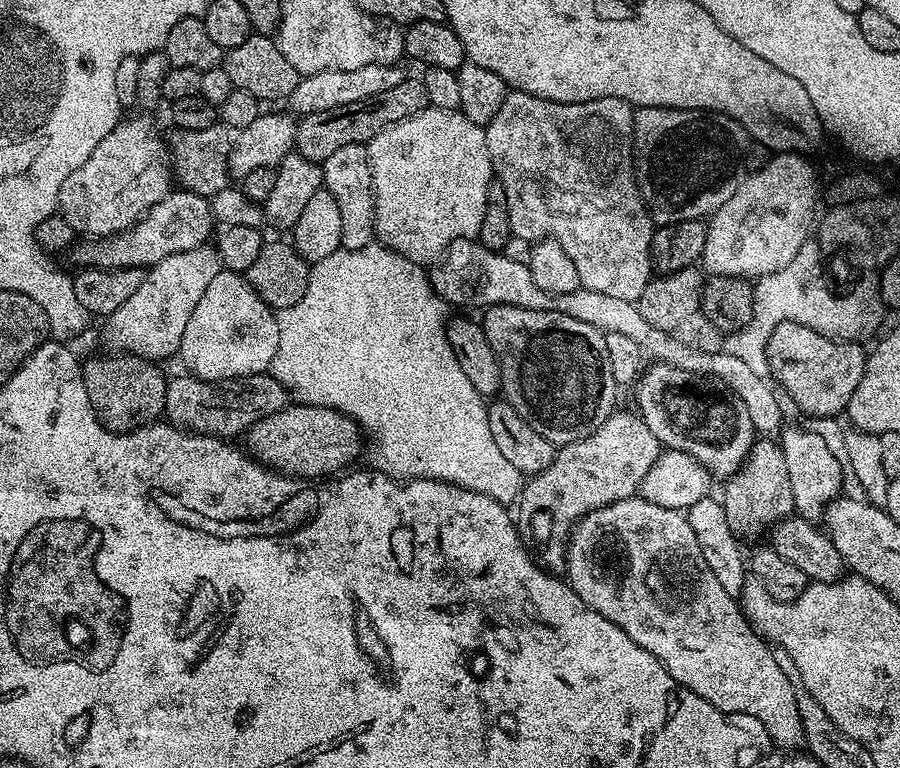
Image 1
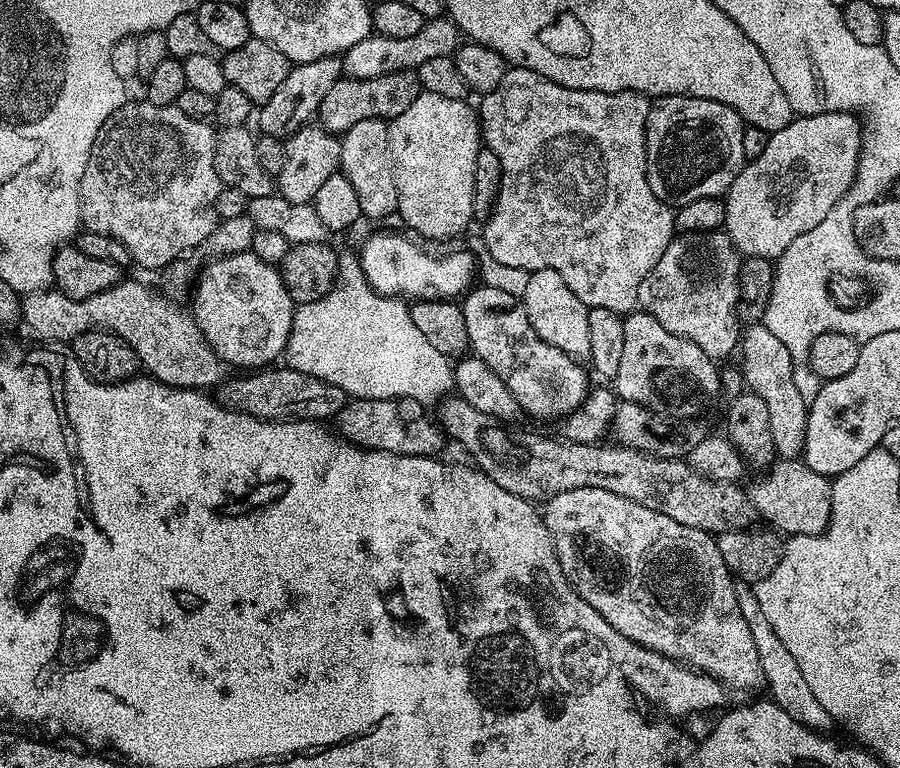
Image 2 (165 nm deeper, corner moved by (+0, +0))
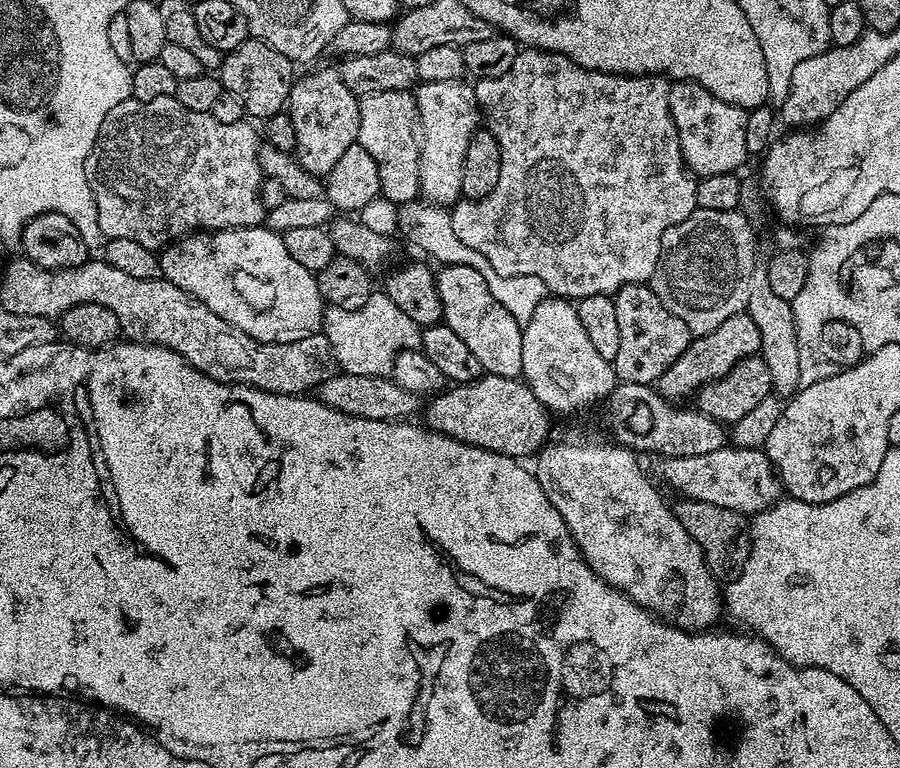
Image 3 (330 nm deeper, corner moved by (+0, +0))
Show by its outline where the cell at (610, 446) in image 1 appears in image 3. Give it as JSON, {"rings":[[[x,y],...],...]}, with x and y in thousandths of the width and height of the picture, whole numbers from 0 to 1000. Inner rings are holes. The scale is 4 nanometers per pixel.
{"rings":[[[819,409],[807,414],[792,432],[774,436],[766,447],[763,456],[748,471],[741,484],[733,491],[731,505],[739,517],[751,518],[759,510],[768,508],[772,500],[781,495],[803,492],[822,473],[823,469],[834,465],[844,457],[844,436],[836,415],[829,409]]]}

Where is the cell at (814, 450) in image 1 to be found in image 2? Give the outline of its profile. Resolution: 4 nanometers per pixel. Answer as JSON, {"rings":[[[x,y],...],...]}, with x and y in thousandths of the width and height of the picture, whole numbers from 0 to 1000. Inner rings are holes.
{"rings":[[[840,419],[826,428],[821,458],[828,501],[842,513],[847,523],[851,523],[856,538],[856,570],[862,582],[863,595],[869,599],[886,598],[892,590],[896,576],[899,522],[896,516],[893,521],[893,510],[884,496],[887,479],[878,456],[869,451],[867,441],[849,421]]]}

